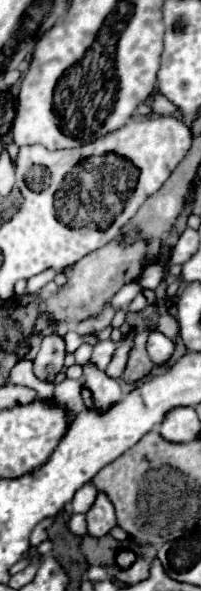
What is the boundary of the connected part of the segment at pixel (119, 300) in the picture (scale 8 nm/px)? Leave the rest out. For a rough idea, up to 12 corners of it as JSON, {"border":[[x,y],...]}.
{"border":[[127,283],[109,301],[109,307],[127,307],[137,293],[141,293],[139,283]]}

